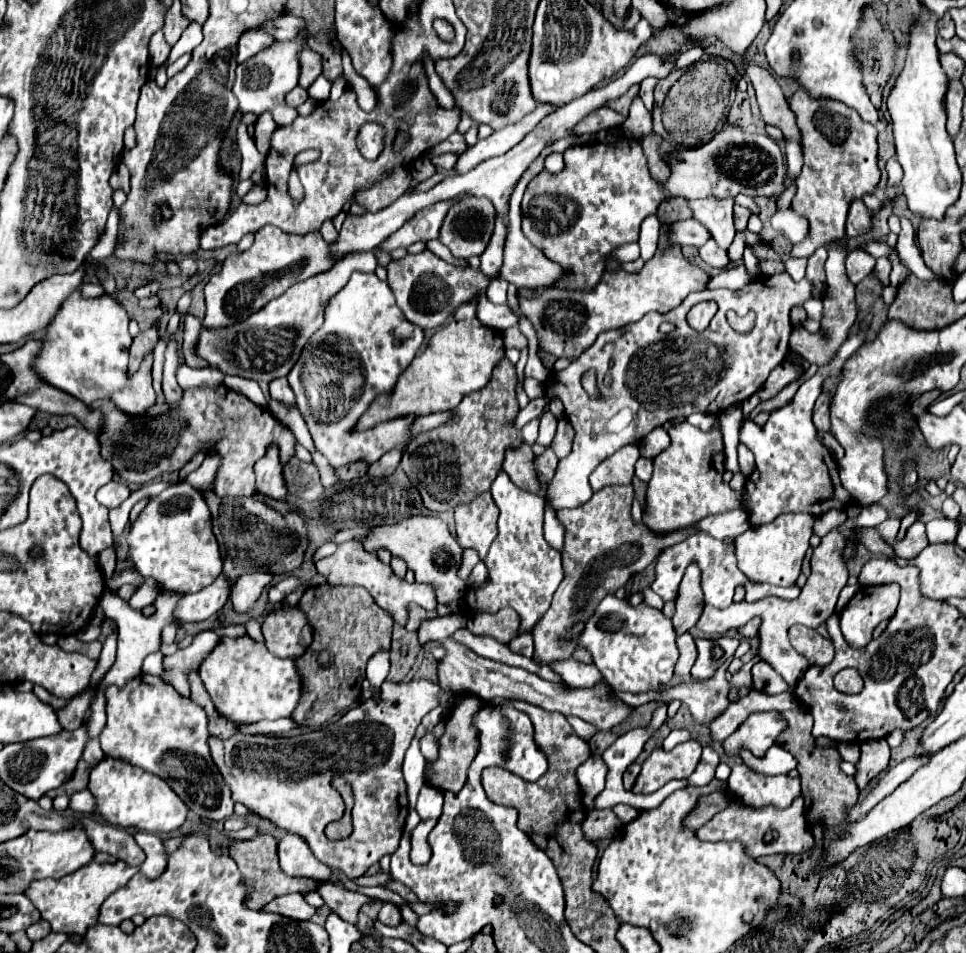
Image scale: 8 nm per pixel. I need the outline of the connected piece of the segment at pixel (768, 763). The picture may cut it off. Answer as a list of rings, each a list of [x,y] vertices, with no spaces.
[[[771,747],[763,759],[755,757],[747,750],[741,751],[740,756],[753,771],[759,771],[765,775],[787,775],[797,767],[797,761],[793,759],[793,755],[783,747]]]

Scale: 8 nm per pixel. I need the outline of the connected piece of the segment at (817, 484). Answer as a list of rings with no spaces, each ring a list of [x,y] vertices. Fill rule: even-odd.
[[[864,333],[849,335],[837,350],[829,365],[819,369],[811,379],[799,387],[795,396],[785,407],[775,409],[765,425],[757,425],[751,419],[743,423],[739,441],[745,443],[755,455],[755,471],[749,477],[745,489],[749,489],[749,517],[751,525],[763,525],[775,521],[783,513],[811,513],[821,515],[829,509],[843,509],[851,503],[849,493],[841,487],[835,457],[815,439],[813,408],[821,385],[831,377],[865,341]],[[825,499],[841,499],[843,503],[821,503]]]

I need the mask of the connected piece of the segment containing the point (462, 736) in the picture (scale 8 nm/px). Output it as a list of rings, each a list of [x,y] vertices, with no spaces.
[[[463,697],[459,699],[459,703],[455,705],[455,709],[451,711],[451,717],[447,719],[445,735],[441,737],[441,751],[439,751],[439,759],[437,763],[425,771],[425,779],[427,783],[431,783],[433,787],[437,787],[439,791],[453,791],[457,793],[465,781],[467,781],[467,769],[473,763],[475,755],[477,755],[477,739],[479,731],[471,725],[471,715],[477,711],[479,705],[503,705],[508,703],[507,699],[481,699],[479,697]]]

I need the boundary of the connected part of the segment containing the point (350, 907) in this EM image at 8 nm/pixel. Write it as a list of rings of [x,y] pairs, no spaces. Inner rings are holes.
[[[321,881],[321,883],[323,887],[319,887],[319,895],[323,897],[325,905],[333,909],[341,919],[356,925],[361,905],[367,903],[371,897],[347,887],[335,887],[333,883],[327,883],[327,881]]]

